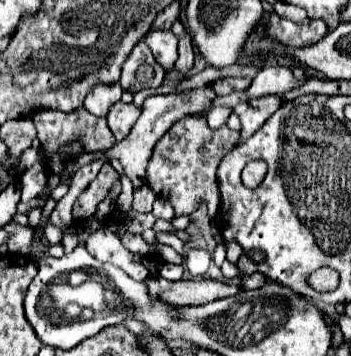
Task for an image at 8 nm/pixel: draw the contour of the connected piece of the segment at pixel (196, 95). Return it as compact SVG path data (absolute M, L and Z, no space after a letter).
M206 84L206 86L202 86L202 88L192 88L192 90L188 90L188 92L168 94L168 96L150 96L150 98L144 102L142 114L140 114L140 118L136 120L134 128L130 130L130 134L128 134L122 142L114 144L114 146L112 146L110 150L106 150L106 152L86 154L86 156L82 156L82 158L70 160L66 170L68 170L70 174L74 174L80 166L84 166L86 162L90 162L90 160L94 160L94 158L106 158L106 160L118 158L120 164L122 164L122 168L124 168L124 176L130 178L132 188L138 190L138 188L142 188L142 186L148 184L148 182L146 182L146 164L148 164L148 160L150 160L150 152L152 152L154 144L156 144L156 142L164 136L164 132L170 130L170 126L172 126L174 122L178 122L180 118L210 110L210 108L212 108L212 102L214 102L214 96L216 96L216 92L214 92L212 84Z

